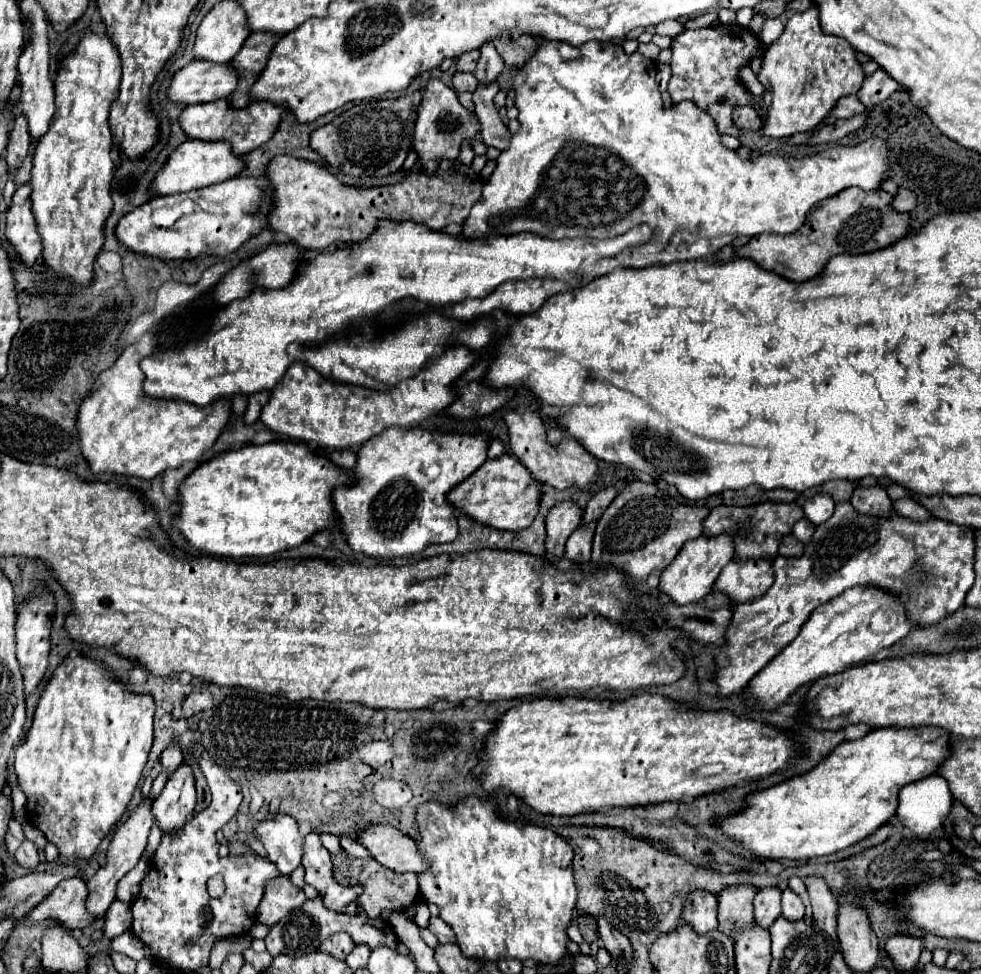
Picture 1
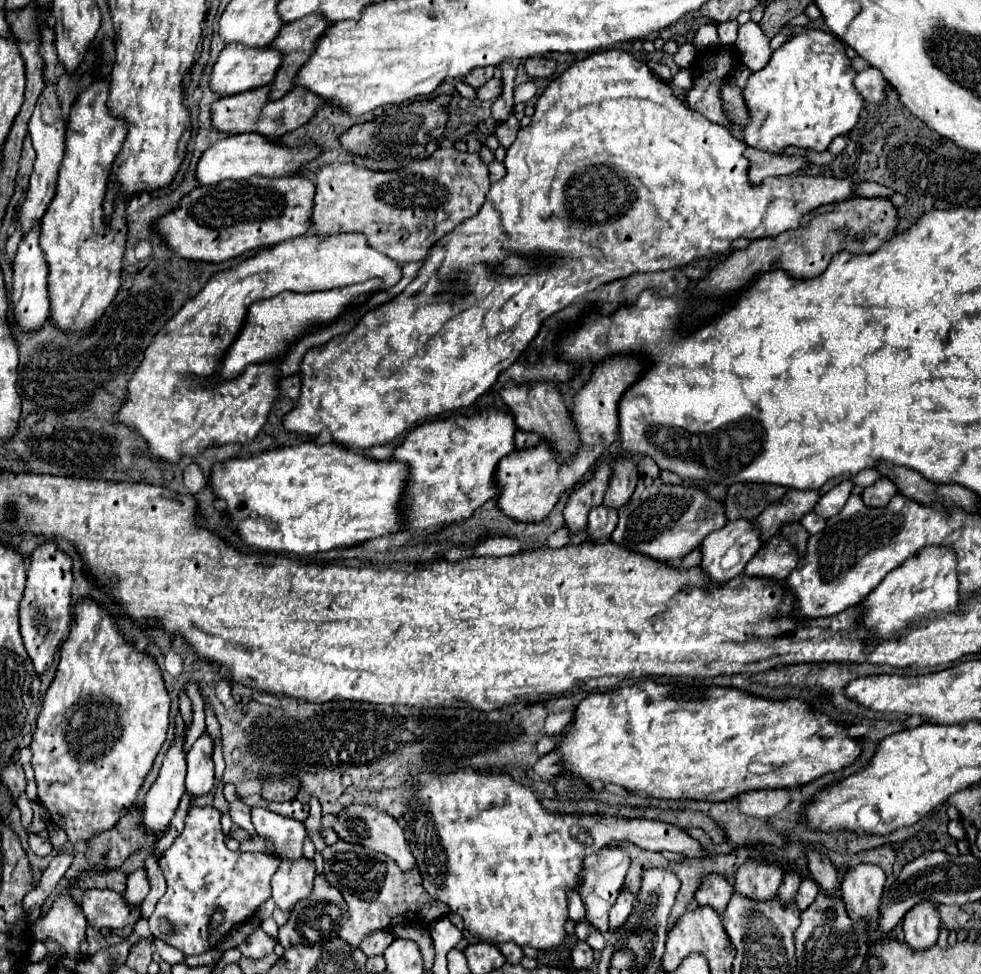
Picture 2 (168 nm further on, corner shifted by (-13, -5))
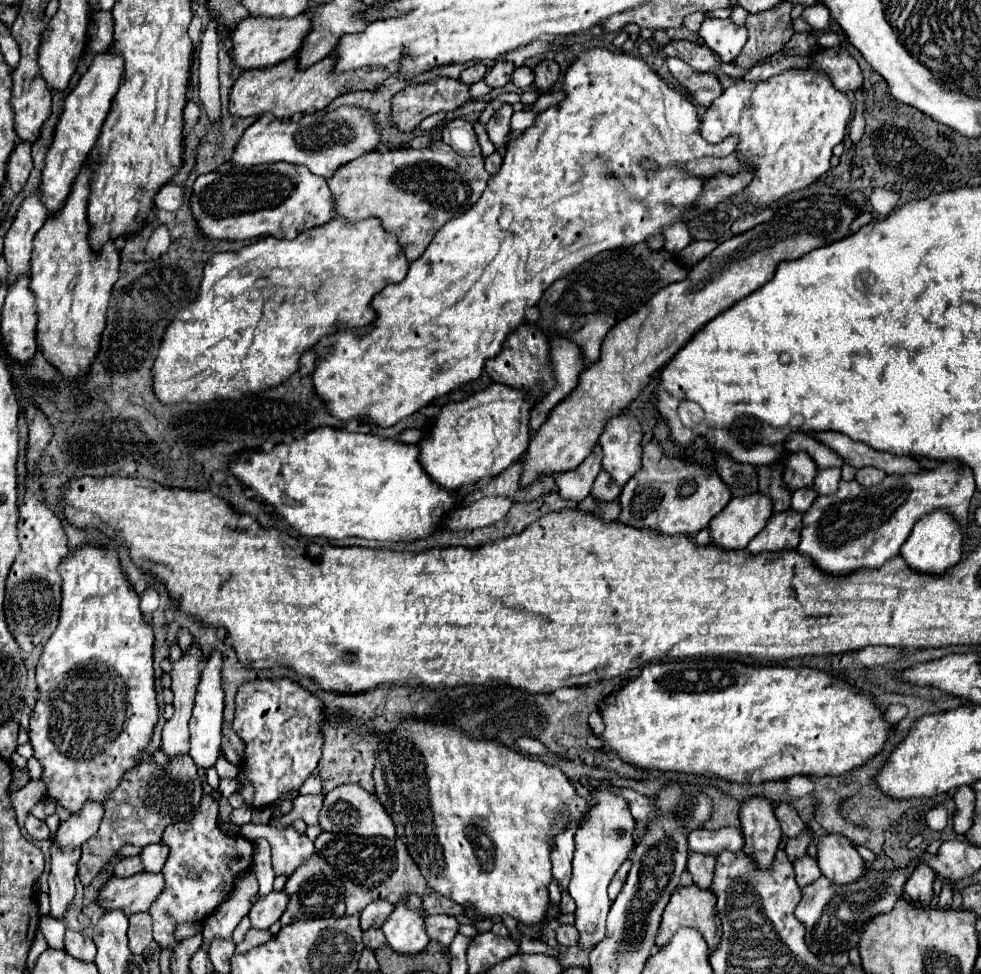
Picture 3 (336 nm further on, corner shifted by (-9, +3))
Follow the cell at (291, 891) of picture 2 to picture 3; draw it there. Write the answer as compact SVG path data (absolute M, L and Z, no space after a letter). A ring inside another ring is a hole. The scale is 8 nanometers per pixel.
M249 822L241 826L241 836L247 840L265 838L271 844L275 874L291 876L313 854L313 842L307 838L307 834L297 832L293 826L283 828Z

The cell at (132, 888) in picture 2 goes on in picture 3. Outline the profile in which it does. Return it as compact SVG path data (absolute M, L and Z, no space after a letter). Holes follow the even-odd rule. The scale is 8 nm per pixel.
M163 842L159 844L149 844L141 852L141 860L147 872L161 872L163 864L167 862L167 846Z

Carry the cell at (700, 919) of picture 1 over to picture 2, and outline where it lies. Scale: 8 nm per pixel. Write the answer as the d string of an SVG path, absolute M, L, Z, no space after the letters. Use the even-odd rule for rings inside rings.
M705 876L701 888L695 892L695 900L699 906L709 906L715 912L723 914L733 896L733 886L723 876Z

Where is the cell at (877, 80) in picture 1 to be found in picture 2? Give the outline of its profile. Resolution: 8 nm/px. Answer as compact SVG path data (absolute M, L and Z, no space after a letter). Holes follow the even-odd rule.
M867 68L865 72L859 72L853 84L859 90L859 94L865 98L867 104L883 104L883 100L887 100L885 92L889 84L881 76L881 72L875 68Z

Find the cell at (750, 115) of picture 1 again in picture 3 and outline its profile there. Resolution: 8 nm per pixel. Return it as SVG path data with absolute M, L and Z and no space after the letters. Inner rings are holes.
M667 58L667 68L687 88L699 106L709 106L723 92L719 80L713 74L699 72L679 58Z

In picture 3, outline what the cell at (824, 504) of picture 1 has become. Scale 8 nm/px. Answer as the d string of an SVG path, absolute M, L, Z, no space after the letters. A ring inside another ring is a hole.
M819 468L815 476L815 492L817 494L833 494L841 480L841 468Z

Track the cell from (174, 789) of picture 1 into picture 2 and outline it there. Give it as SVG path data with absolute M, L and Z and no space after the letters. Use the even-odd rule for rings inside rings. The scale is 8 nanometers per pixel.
M207 734L199 736L195 746L187 754L187 778L185 778L185 792L189 794L191 802L207 796L213 788L213 742Z

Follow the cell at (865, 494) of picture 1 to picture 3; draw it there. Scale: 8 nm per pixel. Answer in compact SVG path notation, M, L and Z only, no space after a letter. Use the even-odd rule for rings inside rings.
M859 468L857 470L857 476L855 480L861 484L861 486L873 486L873 484L879 484L881 480L885 478L885 472L879 470L879 468Z

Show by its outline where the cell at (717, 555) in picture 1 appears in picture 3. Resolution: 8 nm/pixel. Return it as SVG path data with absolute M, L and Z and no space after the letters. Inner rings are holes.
M767 494L733 498L709 524L711 542L727 550L743 550L773 514L773 502Z

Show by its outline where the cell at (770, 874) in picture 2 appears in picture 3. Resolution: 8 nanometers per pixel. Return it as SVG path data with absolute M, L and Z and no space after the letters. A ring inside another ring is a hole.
M751 796L741 804L739 818L745 834L743 852L749 854L759 868L769 868L783 834L773 814L771 800L765 796Z

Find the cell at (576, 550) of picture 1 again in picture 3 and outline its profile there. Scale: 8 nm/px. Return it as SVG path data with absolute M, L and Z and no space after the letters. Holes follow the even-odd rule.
M601 470L599 476L597 476L597 480L595 480L595 484L593 484L591 496L593 496L595 500L599 500L599 502L611 502L611 500L615 500L619 494L621 494L621 488L611 480L611 476L609 476L605 470Z

